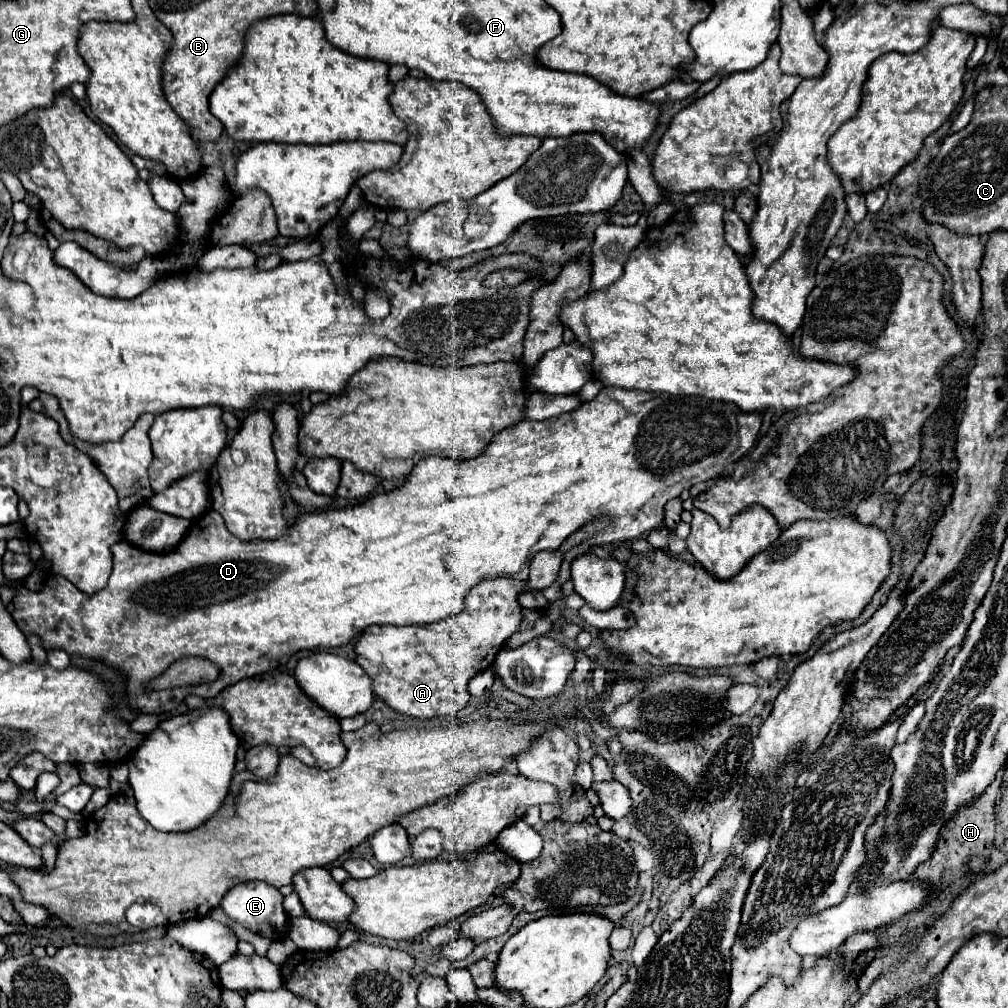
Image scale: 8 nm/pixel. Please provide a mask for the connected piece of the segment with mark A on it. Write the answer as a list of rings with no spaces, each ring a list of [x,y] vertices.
[[[492,578],[474,586],[474,590],[470,590],[470,594],[466,596],[464,610],[446,620],[420,626],[390,626],[390,624],[368,626],[356,644],[356,662],[372,678],[374,694],[380,696],[390,708],[416,718],[456,714],[470,700],[468,692],[470,678],[490,668],[492,662],[496,660],[496,654],[518,630],[522,622],[522,606],[518,602],[518,594],[522,590],[528,590],[526,582],[514,578]]]

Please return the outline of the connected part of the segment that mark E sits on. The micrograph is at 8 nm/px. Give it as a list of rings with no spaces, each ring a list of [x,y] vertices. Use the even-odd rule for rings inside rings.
[[[246,882],[234,886],[222,900],[222,910],[254,934],[274,930],[268,926],[286,924],[288,916],[282,908],[282,894],[266,882]],[[280,914],[280,922],[276,918]]]

